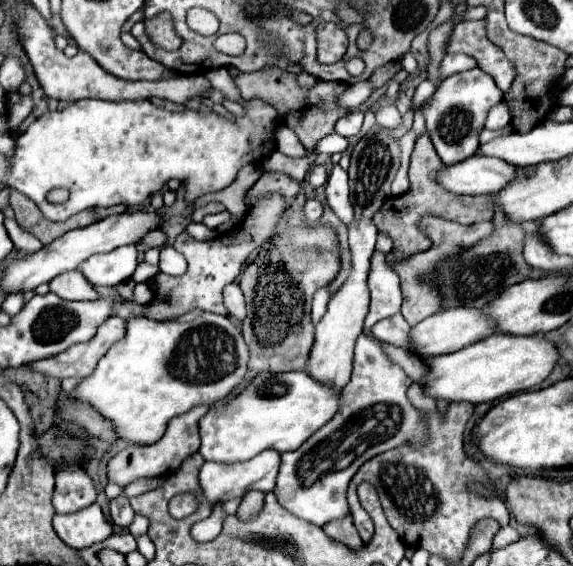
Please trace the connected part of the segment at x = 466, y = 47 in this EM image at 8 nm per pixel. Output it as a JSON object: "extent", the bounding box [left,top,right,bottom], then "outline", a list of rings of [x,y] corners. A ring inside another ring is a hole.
{"extent":[448,22,516,92],"outline":[[[460,22],[448,44],[448,52],[462,52],[478,60],[478,66],[490,74],[496,86],[506,92],[516,76],[512,62],[484,36],[484,22]]]}

